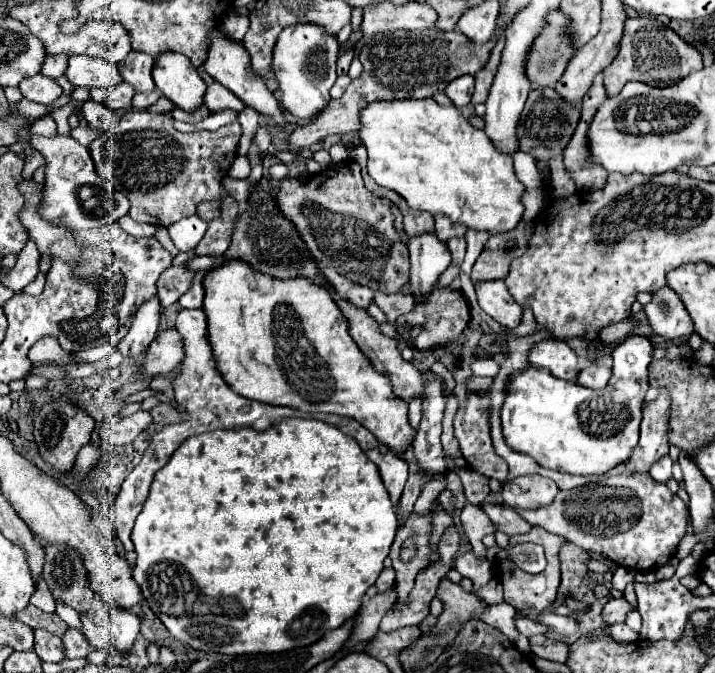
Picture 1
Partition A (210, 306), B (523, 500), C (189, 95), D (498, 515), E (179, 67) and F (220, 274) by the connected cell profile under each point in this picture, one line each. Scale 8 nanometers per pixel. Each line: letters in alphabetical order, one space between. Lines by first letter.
A F
B
C E
D

